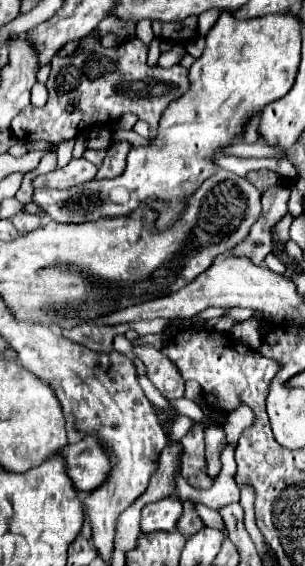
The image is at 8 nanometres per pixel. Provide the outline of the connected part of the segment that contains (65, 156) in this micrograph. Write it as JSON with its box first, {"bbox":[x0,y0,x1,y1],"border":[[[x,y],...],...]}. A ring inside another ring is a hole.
{"bbox":[57,139,75,168],"border":[[[71,139],[57,145],[57,168],[66,166],[72,159],[75,140]]]}

